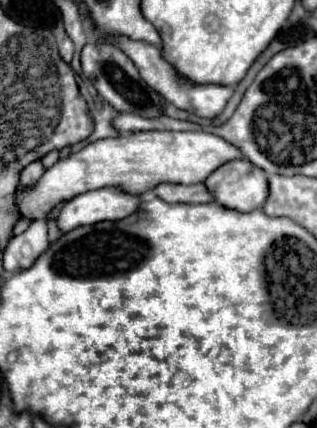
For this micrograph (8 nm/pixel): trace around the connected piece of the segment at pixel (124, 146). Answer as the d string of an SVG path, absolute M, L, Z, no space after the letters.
M138 132L118 138L106 138L88 144L84 150L70 154L66 160L58 160L44 172L42 182L34 190L18 190L16 202L22 218L46 218L46 214L62 200L70 200L82 192L98 190L106 186L118 186L132 194L144 194L160 182L172 184L200 184L216 168L226 162L244 160L238 146L208 132Z

